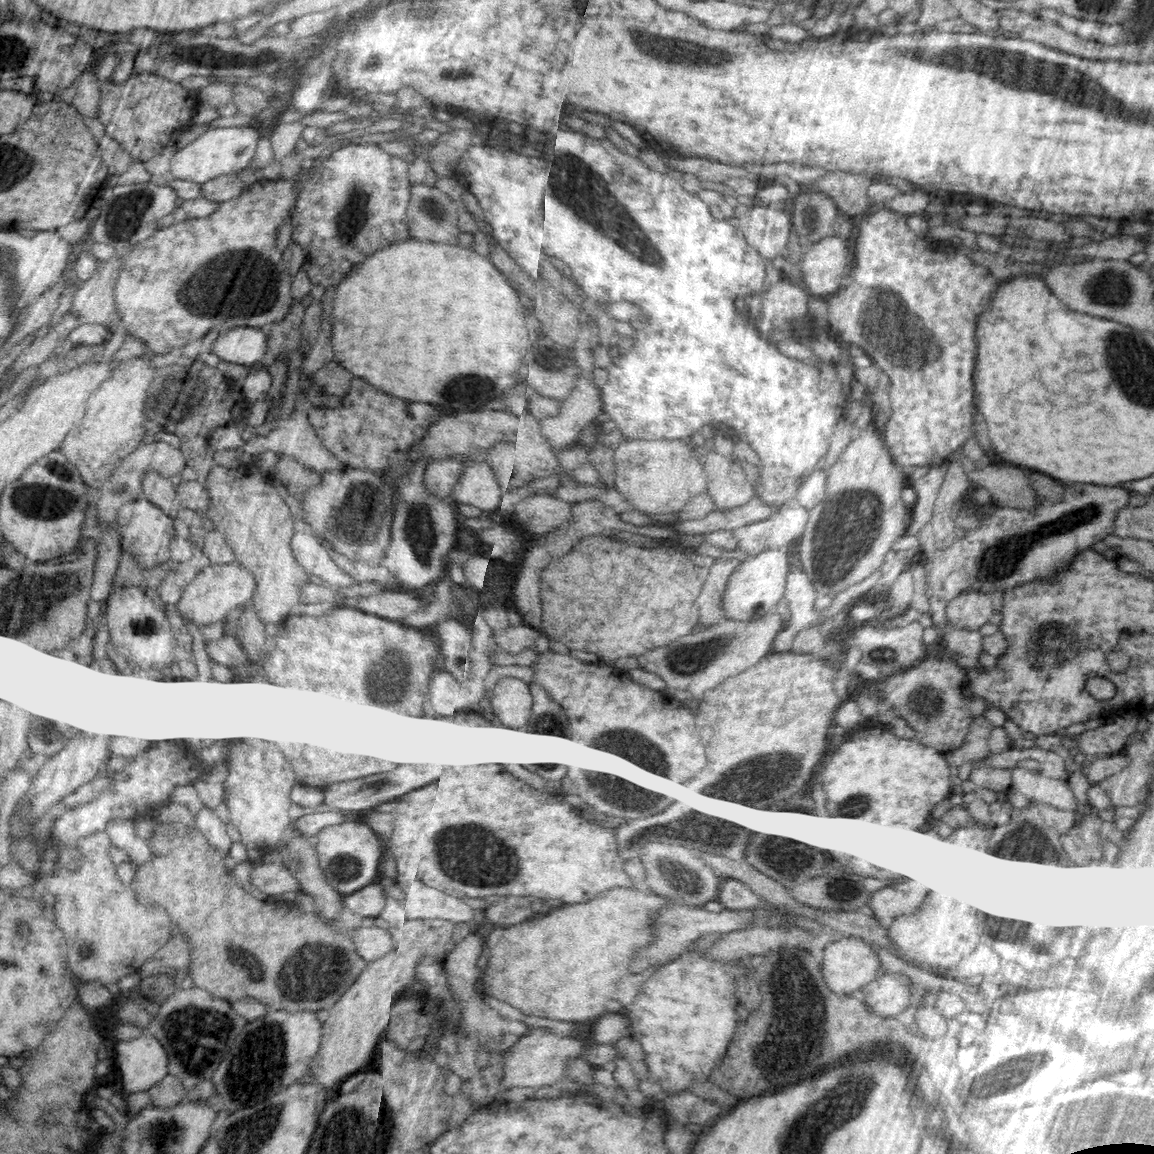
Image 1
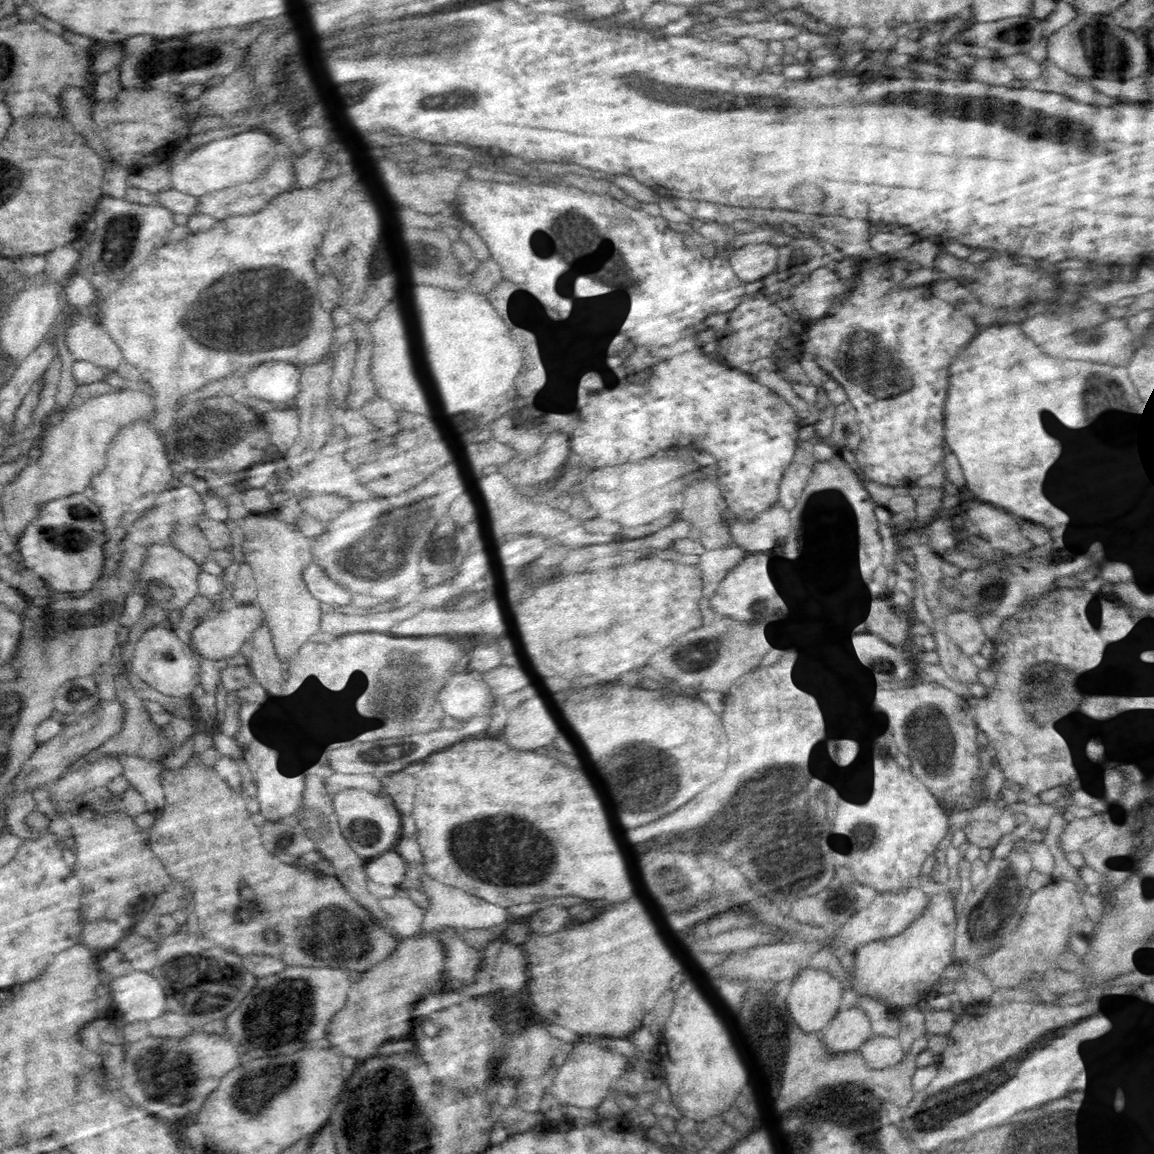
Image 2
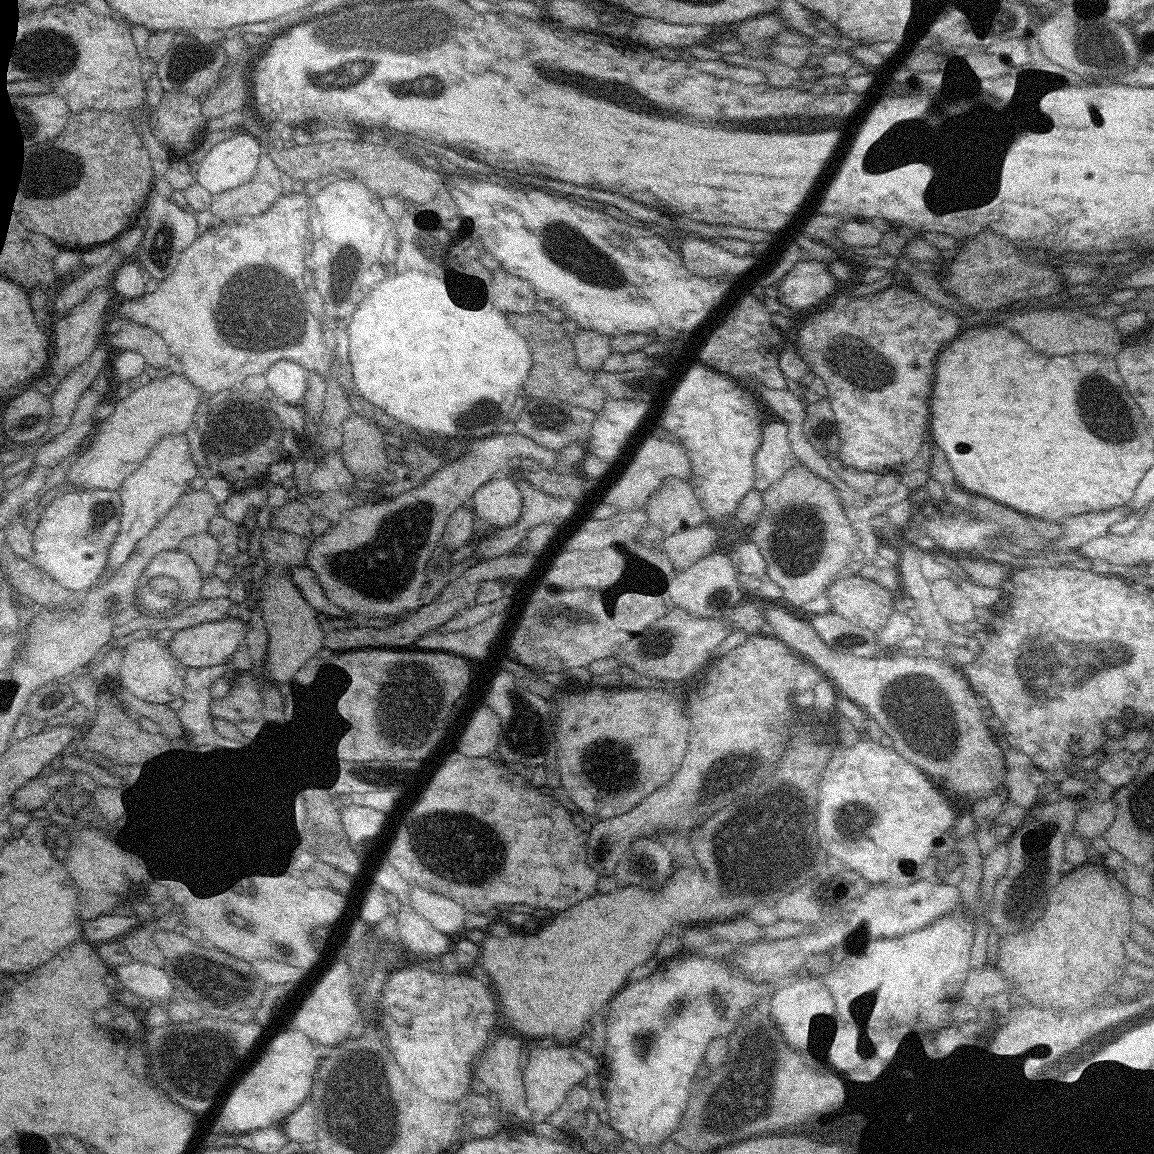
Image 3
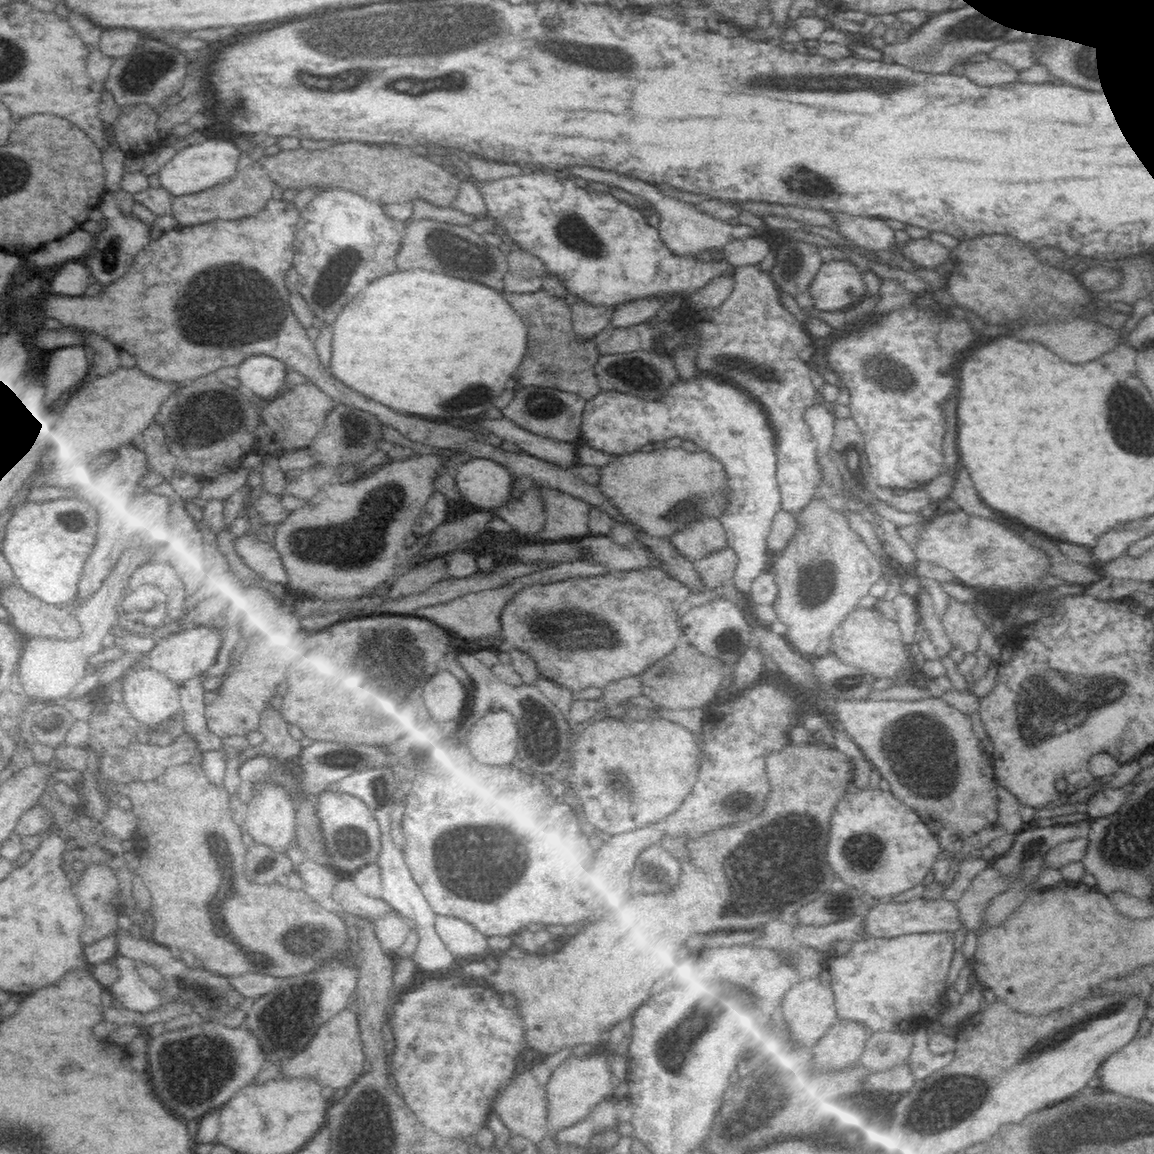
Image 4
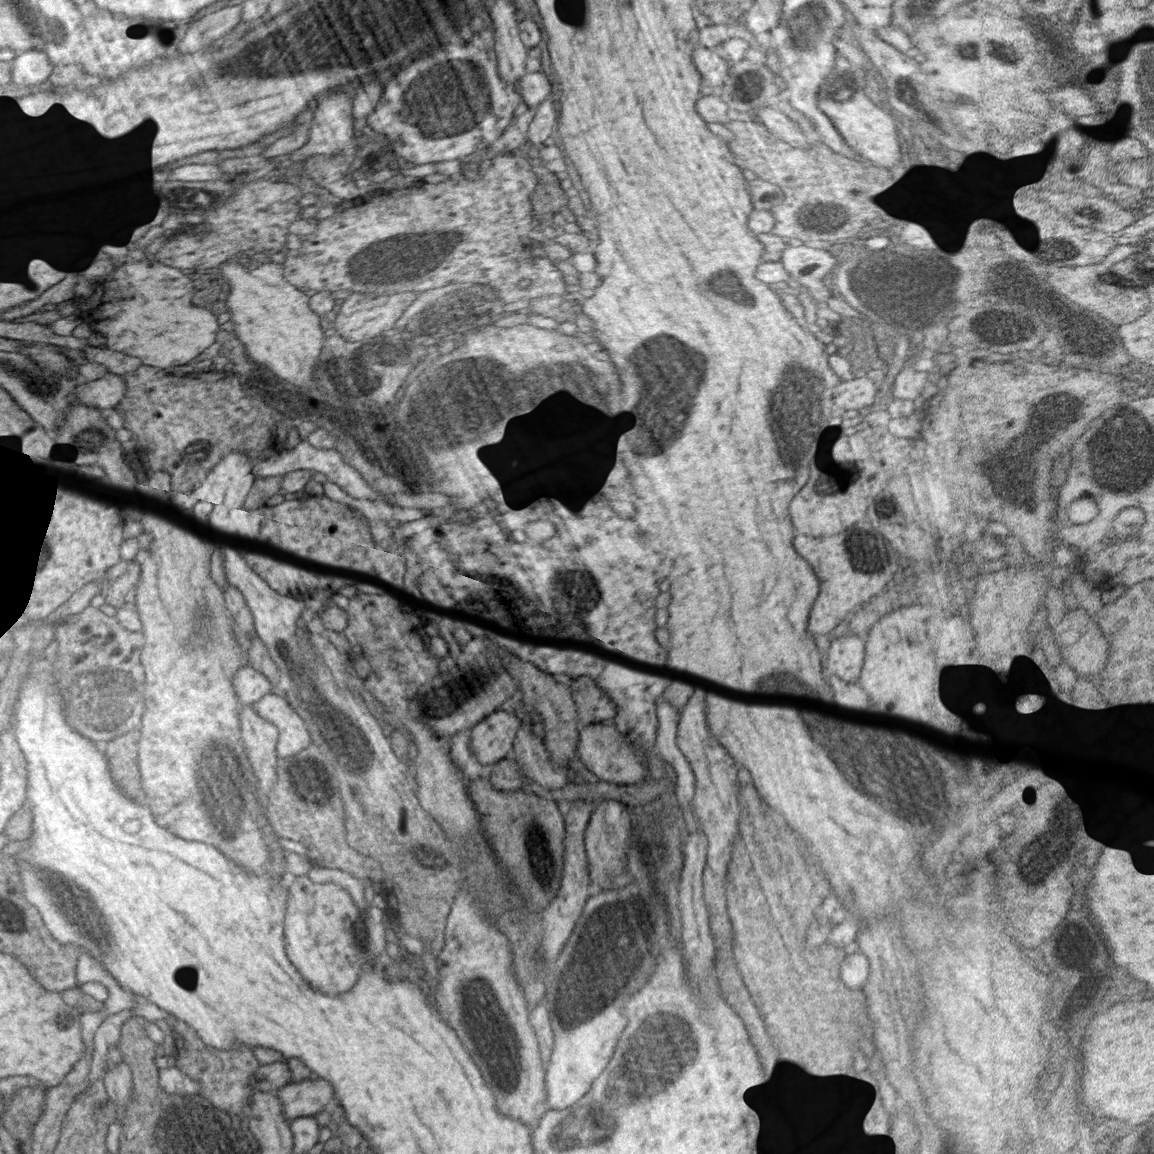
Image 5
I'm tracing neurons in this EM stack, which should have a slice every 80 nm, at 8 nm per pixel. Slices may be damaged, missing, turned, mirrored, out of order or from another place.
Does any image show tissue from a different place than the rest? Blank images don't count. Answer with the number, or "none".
5

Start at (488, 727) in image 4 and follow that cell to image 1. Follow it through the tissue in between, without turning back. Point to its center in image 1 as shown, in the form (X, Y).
(511, 703)

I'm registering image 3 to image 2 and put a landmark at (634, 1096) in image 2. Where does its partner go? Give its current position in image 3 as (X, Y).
(584, 1103)

